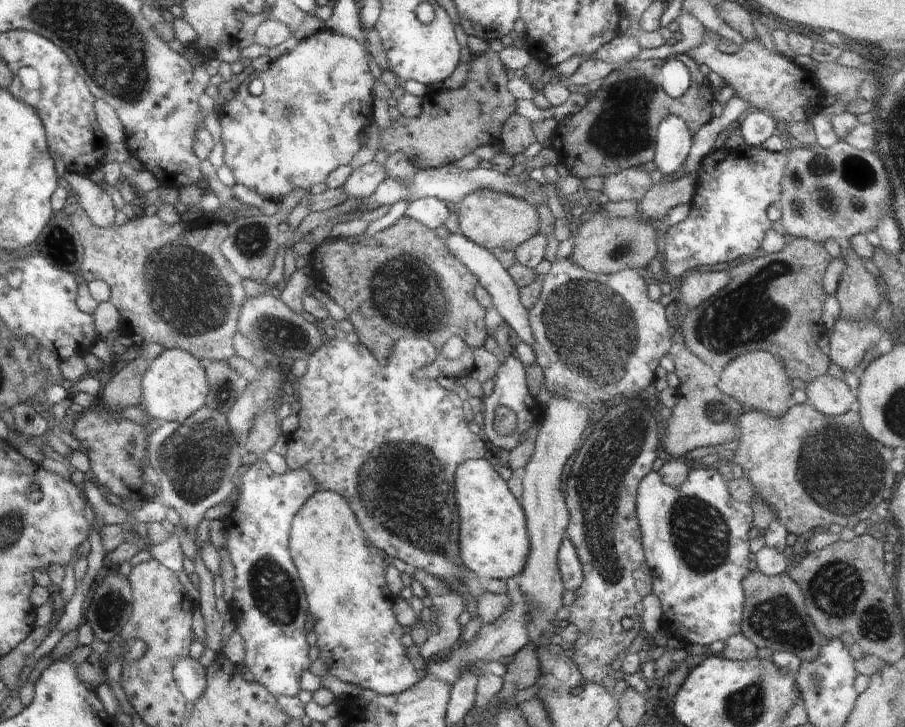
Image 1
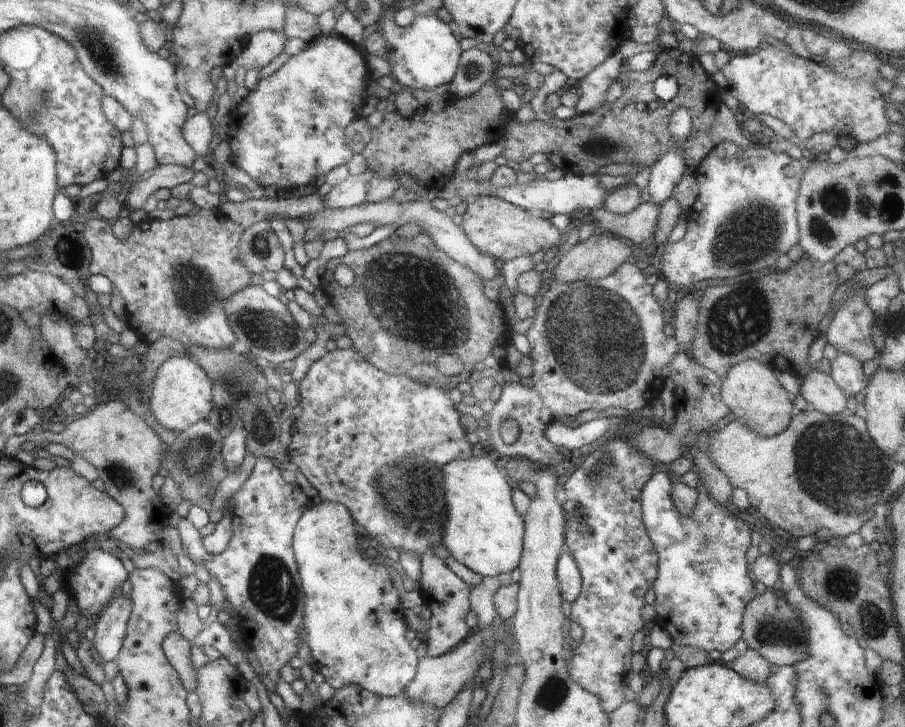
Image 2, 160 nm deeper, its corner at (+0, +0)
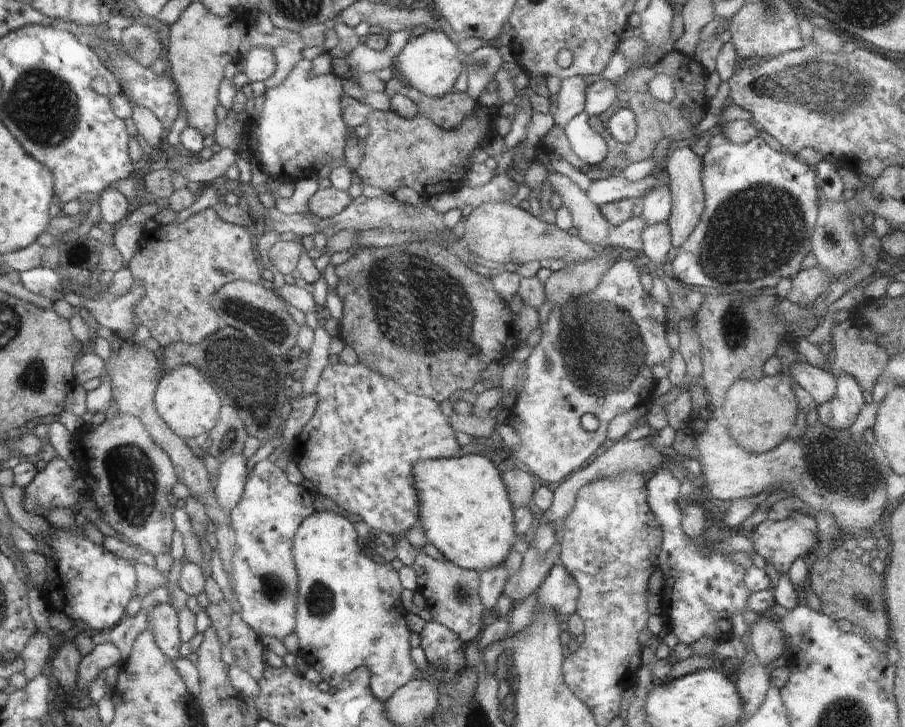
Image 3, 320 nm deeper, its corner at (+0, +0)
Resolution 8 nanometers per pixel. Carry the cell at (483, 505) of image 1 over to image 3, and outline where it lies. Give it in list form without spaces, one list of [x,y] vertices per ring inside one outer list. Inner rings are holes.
[[[458,455],[454,458],[421,460],[414,469],[417,495],[421,498],[420,520],[427,542],[432,544],[446,561],[463,569],[474,569],[481,573],[504,564],[512,548],[520,548],[515,538],[515,516],[508,502],[502,476],[496,466],[481,455]]]

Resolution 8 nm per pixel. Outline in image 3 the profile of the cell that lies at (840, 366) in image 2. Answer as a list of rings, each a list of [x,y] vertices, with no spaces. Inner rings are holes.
[[[839,375],[836,382],[835,397],[828,404],[817,405],[818,422],[833,429],[849,429],[865,403],[863,392],[851,376]]]

